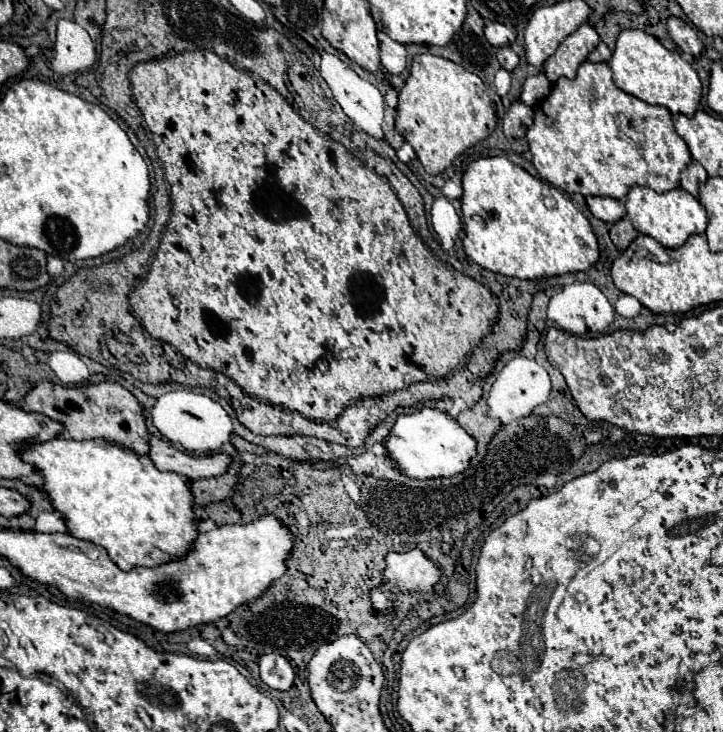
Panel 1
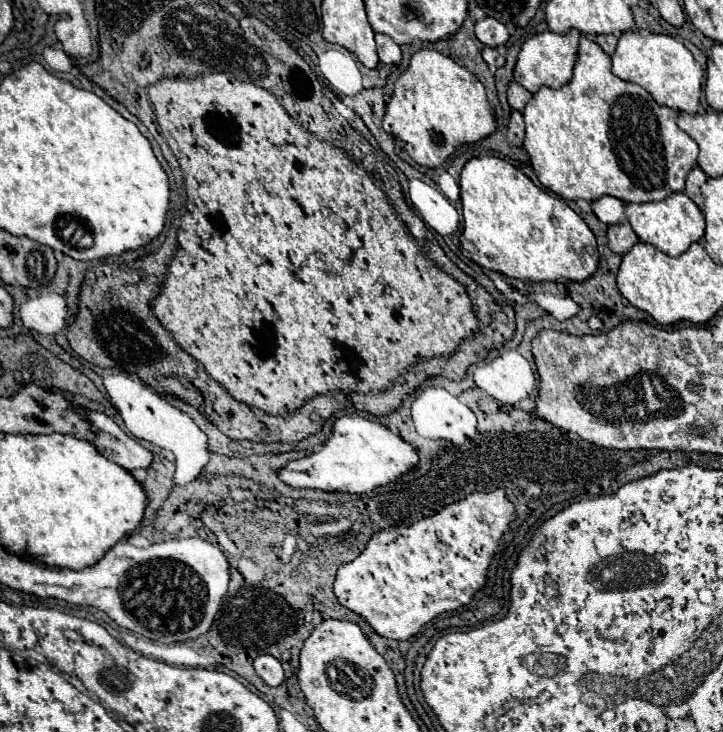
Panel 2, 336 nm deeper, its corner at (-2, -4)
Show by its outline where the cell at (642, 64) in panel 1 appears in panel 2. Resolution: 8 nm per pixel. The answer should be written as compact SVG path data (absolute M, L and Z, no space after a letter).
M626 32L622 34L616 52L612 54L612 72L632 84L642 86L650 96L660 104L676 112L696 114L698 100L702 94L704 70L696 64L692 54L676 38L666 34L640 34Z

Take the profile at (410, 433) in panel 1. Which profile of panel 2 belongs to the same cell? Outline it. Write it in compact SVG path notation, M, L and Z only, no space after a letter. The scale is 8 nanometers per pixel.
M342 416L334 422L332 436L318 452L308 454L302 460L294 460L280 470L280 480L292 488L318 488L326 492L364 494L376 486L394 482L412 468L418 468L420 454L400 434L388 426L368 420L364 416Z

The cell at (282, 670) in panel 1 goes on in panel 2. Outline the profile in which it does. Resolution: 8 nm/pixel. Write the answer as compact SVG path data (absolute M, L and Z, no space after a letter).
M258 656L254 660L254 668L256 674L268 684L268 686L280 686L284 682L284 672L282 672L282 664L274 658L274 656Z

